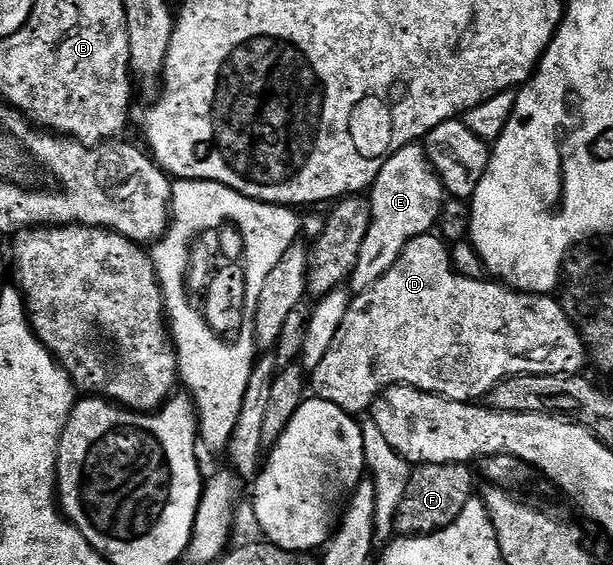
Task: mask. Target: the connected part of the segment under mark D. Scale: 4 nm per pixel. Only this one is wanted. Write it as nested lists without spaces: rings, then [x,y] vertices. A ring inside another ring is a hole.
[[[427,234],[420,238],[412,238],[412,242],[404,246],[396,266],[392,266],[392,270],[388,270],[388,274],[384,274],[384,278],[377,280],[366,292],[359,292],[351,299],[348,314],[344,314],[344,322],[340,322],[340,330],[336,330],[336,338],[332,338],[332,346],[328,354],[324,354],[324,362],[320,362],[320,366],[312,374],[312,392],[317,399],[332,402],[340,406],[340,410],[351,414],[369,413],[379,394],[395,386],[418,388],[421,392],[435,392],[438,396],[449,400],[478,402],[500,381],[510,376],[523,376],[524,374],[572,374],[577,376],[583,371],[582,367],[587,367],[587,364],[586,343],[582,341],[582,335],[578,333],[576,326],[568,318],[566,311],[562,309],[561,303],[553,295],[516,292],[512,288],[507,288],[505,284],[495,282],[490,278],[473,280],[467,276],[460,276],[450,262],[450,248],[447,241],[443,240],[441,235]]]

